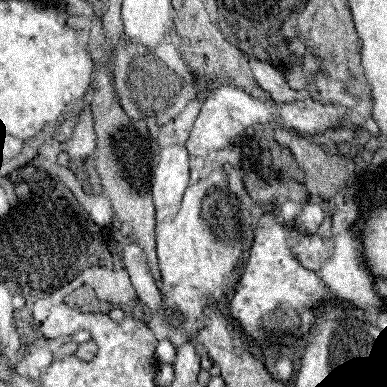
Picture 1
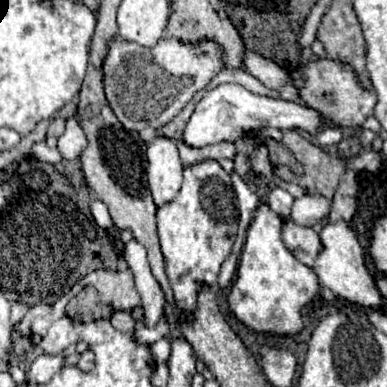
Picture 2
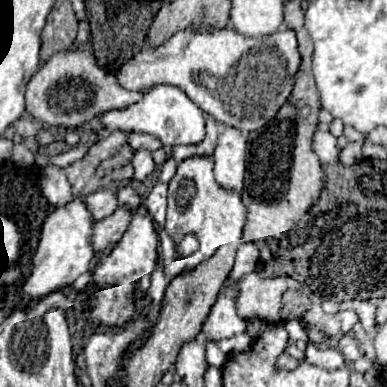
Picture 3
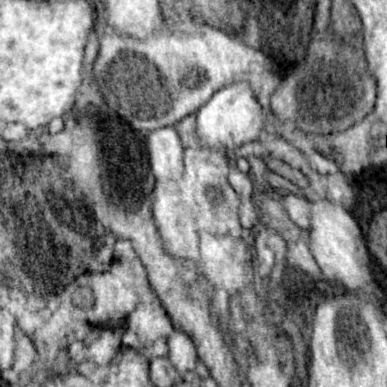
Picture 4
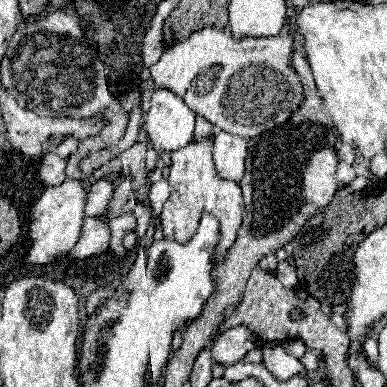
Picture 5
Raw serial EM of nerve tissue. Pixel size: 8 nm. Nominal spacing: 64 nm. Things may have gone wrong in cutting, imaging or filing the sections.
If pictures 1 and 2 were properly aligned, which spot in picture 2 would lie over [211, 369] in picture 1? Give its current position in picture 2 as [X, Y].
[207, 372]

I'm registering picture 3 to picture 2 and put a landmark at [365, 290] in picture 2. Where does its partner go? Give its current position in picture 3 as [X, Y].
[38, 286]

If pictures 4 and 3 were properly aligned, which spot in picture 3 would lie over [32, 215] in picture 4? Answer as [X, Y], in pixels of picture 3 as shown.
[349, 234]

